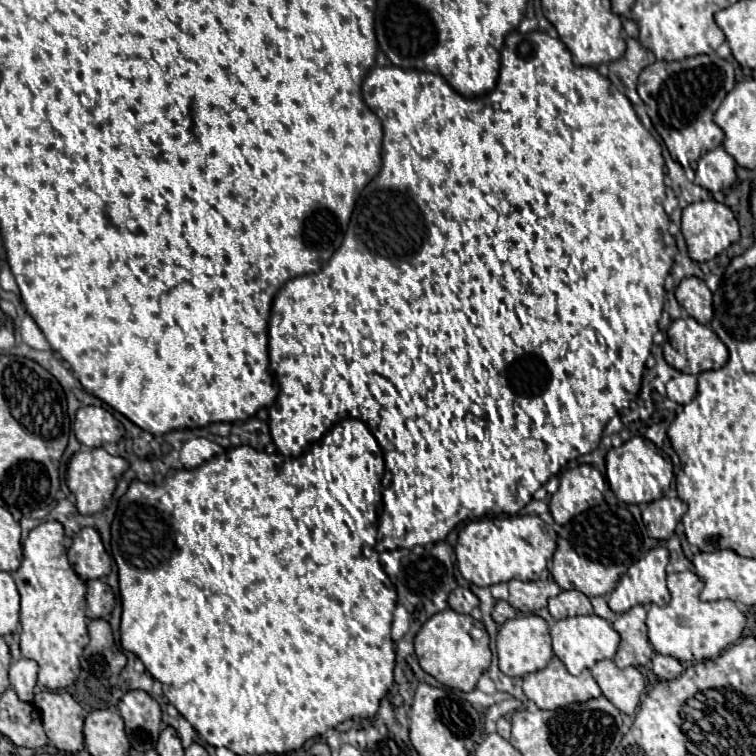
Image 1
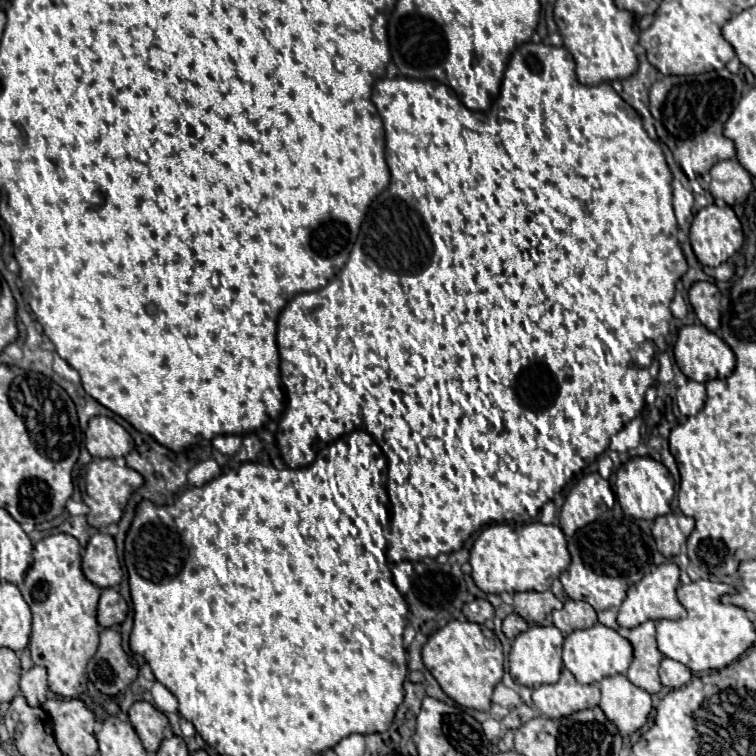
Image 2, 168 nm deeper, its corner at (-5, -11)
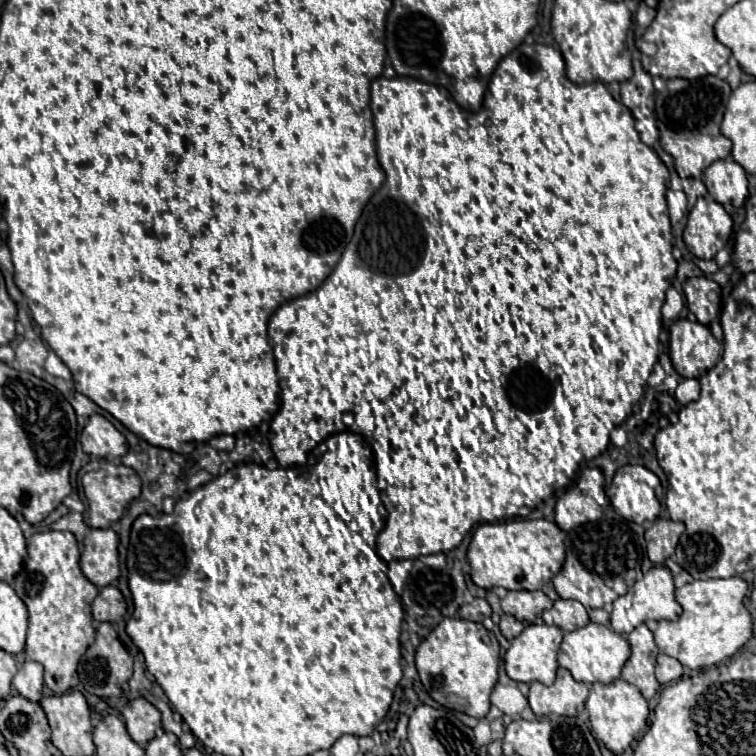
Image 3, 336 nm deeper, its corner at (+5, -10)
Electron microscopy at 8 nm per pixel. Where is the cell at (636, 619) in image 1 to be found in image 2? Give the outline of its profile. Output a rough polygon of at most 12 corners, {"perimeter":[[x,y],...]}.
{"perimeter":[[652,620],[628,634],[634,660],[628,680],[658,694],[664,654],[656,648]]}

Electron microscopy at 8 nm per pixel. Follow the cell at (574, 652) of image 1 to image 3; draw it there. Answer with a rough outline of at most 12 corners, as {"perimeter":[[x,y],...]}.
{"perimeter":[[588,623],[564,633],[558,663],[582,683],[612,683],[626,637]]}

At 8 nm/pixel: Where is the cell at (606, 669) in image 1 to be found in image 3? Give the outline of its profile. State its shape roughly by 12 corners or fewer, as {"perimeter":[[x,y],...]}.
{"perimeter":[[624,679],[594,683],[594,733],[616,755],[646,727],[646,699]]}

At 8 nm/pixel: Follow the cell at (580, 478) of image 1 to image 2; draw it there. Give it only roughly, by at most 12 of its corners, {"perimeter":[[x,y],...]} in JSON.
{"perimeter":[[580,477],[560,510],[560,528],[572,536],[615,504],[608,480]]}

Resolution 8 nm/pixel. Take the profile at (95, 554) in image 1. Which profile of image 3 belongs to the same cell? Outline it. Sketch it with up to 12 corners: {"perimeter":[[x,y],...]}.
{"perimeter":[[90,529],[80,569],[96,587],[120,575],[118,535]]}

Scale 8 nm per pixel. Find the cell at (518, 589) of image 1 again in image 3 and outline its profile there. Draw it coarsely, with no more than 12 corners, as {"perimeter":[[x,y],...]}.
{"perimeter":[[541,590],[508,591],[504,613],[534,623],[553,602]]}

